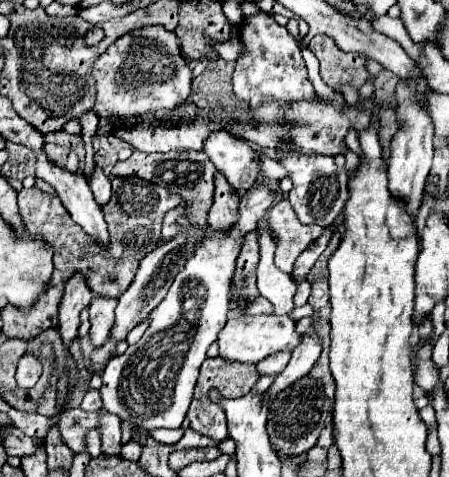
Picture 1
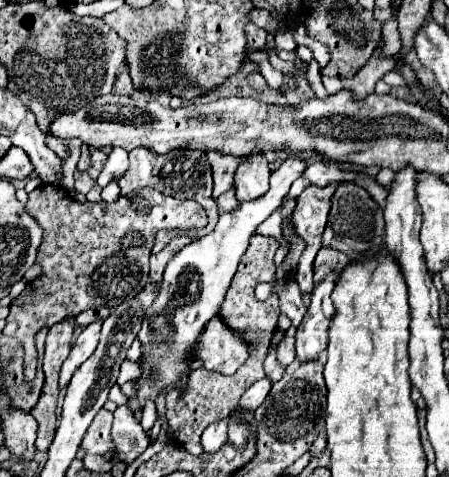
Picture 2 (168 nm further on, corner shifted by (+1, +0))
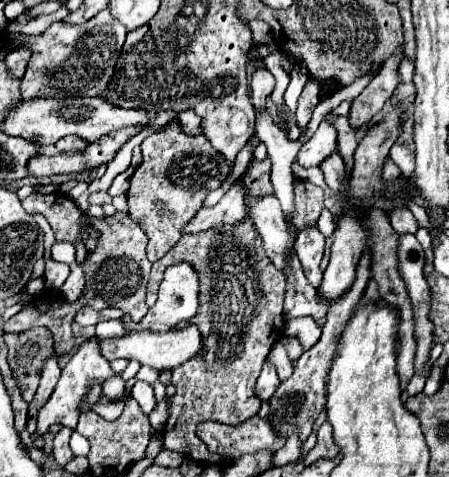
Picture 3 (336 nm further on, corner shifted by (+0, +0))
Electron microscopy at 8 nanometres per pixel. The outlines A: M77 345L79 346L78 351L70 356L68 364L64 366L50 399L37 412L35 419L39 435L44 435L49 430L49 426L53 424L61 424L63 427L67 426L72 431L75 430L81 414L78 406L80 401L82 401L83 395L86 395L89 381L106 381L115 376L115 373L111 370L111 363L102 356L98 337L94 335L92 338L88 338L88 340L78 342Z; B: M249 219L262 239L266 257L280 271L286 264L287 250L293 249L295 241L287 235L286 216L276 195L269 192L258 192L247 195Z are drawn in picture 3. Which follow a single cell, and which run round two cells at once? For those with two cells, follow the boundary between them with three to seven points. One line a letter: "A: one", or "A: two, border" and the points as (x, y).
A: one
B: one

